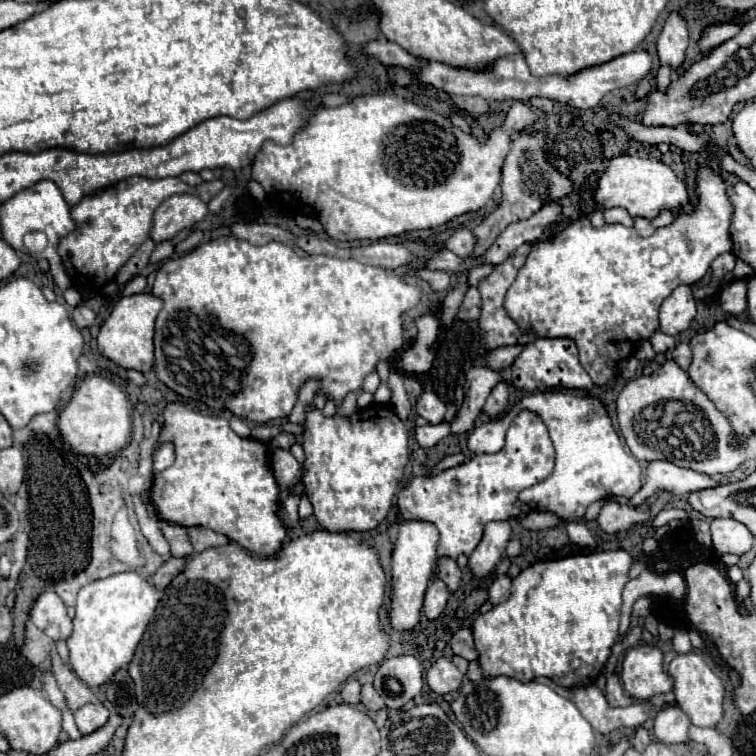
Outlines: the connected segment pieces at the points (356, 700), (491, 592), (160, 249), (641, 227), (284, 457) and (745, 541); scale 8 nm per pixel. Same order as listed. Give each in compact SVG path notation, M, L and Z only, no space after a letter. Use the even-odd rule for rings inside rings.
M350 680L346 682L346 686L340 692L342 700L348 704L360 704L360 682L358 680Z
M502 576L502 578L496 578L494 584L488 588L488 600L496 606L500 602L504 602L508 596L510 596L510 578L508 576Z
M168 240L168 242L162 242L162 244L158 244L156 248L154 248L154 252L152 252L152 256L150 256L150 262L160 262L160 260L164 260L164 258L170 258L174 254L174 244Z
M634 218L634 230L638 232L638 236L642 236L642 238L646 238L646 236L650 236L650 234L654 234L654 226L652 226L652 222L650 220L646 220L646 218Z
M278 448L274 452L272 468L274 468L274 476L280 484L290 484L292 486L292 484L300 482L300 478L302 478L302 466L296 462L296 458L288 450Z
M714 518L710 522L712 546L718 554L744 554L752 548L752 532L732 518Z

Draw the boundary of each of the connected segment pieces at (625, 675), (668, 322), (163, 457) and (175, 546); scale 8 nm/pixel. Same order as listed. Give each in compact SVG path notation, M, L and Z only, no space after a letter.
M648 644L634 646L626 652L622 660L620 680L626 692L636 700L648 700L654 694L670 692L674 684L662 668L662 652Z
M680 284L660 306L660 330L676 336L686 330L696 314L696 300L690 284Z
M164 444L156 454L154 454L154 468L152 472L160 472L164 468L168 468L174 462L174 448L170 444Z
M160 522L160 526L162 526L162 532L164 532L166 540L172 546L174 556L184 558L184 556L194 554L194 548L192 548L192 544L190 544L190 540L186 536L186 528L182 528L178 524L170 524L170 522Z

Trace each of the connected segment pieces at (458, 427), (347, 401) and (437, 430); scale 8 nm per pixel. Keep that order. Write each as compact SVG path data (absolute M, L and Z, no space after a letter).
M470 368L464 380L464 404L458 416L452 420L452 432L468 432L474 426L476 416L482 412L482 406L492 392L492 388L502 380L502 372L492 368Z
M348 393L342 402L342 406L337 410L337 414L348 416L357 411L358 393Z
M442 422L442 424L436 424L436 426L428 424L428 426L422 426L422 428L416 428L416 440L422 448L432 448L436 442L440 442L450 433L450 422Z

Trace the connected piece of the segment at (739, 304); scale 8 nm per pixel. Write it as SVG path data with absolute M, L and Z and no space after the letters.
M734 280L720 292L720 306L730 314L742 314L746 310L746 280Z

